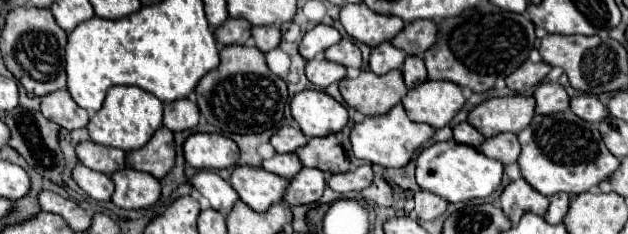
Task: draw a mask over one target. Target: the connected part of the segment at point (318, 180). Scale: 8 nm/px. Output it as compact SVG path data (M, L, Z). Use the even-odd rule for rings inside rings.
M303 168L293 180L291 186L287 188L285 200L291 206L299 204L313 204L323 196L323 190L327 186L325 172L315 170L315 168Z

